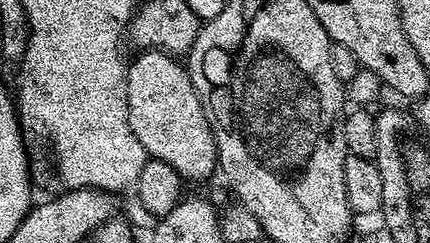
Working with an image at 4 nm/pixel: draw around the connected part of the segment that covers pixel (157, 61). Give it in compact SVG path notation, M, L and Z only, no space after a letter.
M145 50L131 60L125 77L127 78L127 110L131 130L135 130L135 138L143 142L146 153L152 159L167 162L167 166L175 166L175 170L186 181L205 180L212 172L216 173L219 168L217 143L201 100L197 97L197 91L189 77L188 67L180 59L170 56L168 52Z

